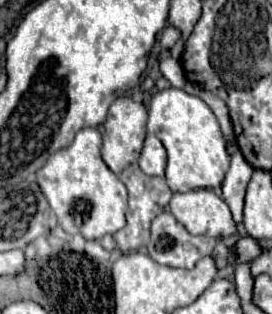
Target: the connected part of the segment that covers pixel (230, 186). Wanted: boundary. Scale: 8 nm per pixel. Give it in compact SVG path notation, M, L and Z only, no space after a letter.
M237 152L231 158L231 168L223 180L223 200L227 202L227 206L233 214L233 220L237 224L243 222L243 198L245 198L245 190L251 180L251 174L253 174L253 168Z

